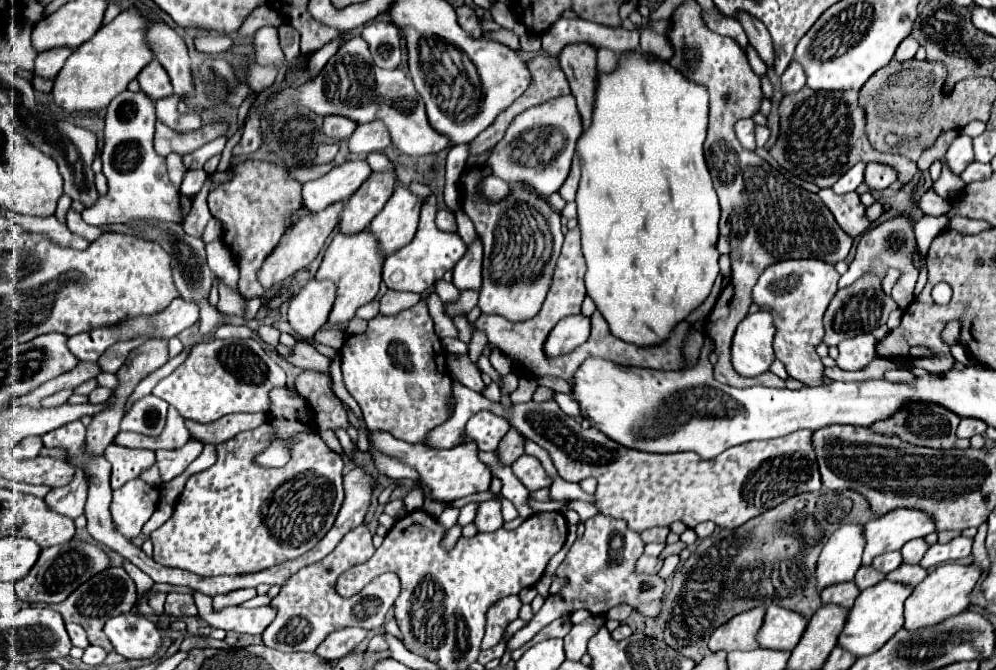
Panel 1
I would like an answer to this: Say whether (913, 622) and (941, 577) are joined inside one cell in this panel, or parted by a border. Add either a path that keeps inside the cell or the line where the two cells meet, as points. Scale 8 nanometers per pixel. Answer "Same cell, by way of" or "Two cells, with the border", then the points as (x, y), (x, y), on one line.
Same cell, by way of (925, 599)

